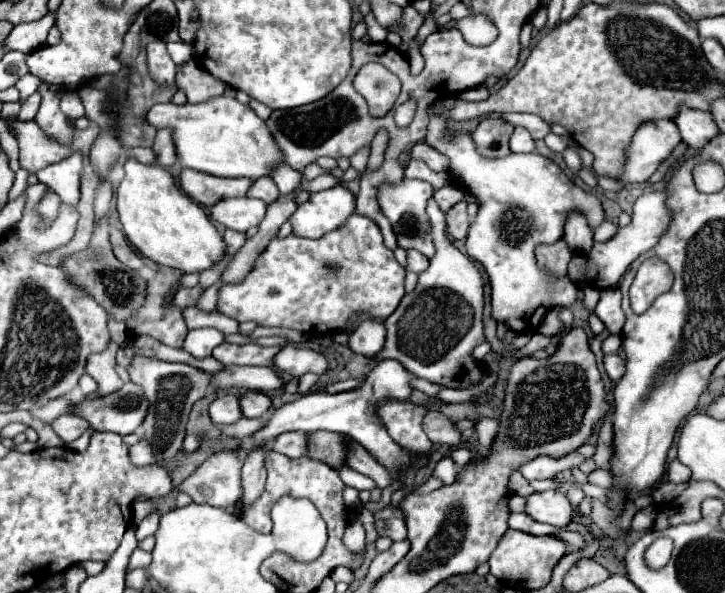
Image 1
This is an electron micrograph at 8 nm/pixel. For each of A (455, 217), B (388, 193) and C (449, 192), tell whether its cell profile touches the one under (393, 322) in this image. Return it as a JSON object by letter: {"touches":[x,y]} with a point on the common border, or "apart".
{"A":{"touches":[446,227]},"B":{"touches":[430,227]},"C":{"touches":[438,204]}}

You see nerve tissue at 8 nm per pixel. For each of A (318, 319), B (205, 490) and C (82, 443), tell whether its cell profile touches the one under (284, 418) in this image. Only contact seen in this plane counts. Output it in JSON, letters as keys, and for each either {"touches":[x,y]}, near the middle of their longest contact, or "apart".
{"A":"apart","B":{"touches":[238,455]},"C":"apart"}

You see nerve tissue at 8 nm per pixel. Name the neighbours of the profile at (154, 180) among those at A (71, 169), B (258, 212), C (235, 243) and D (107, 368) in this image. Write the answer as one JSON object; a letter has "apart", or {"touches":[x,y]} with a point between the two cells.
{"A":"apart","B":{"touches":[213,220]},"C":{"touches":[224,242]},"D":"apart"}

